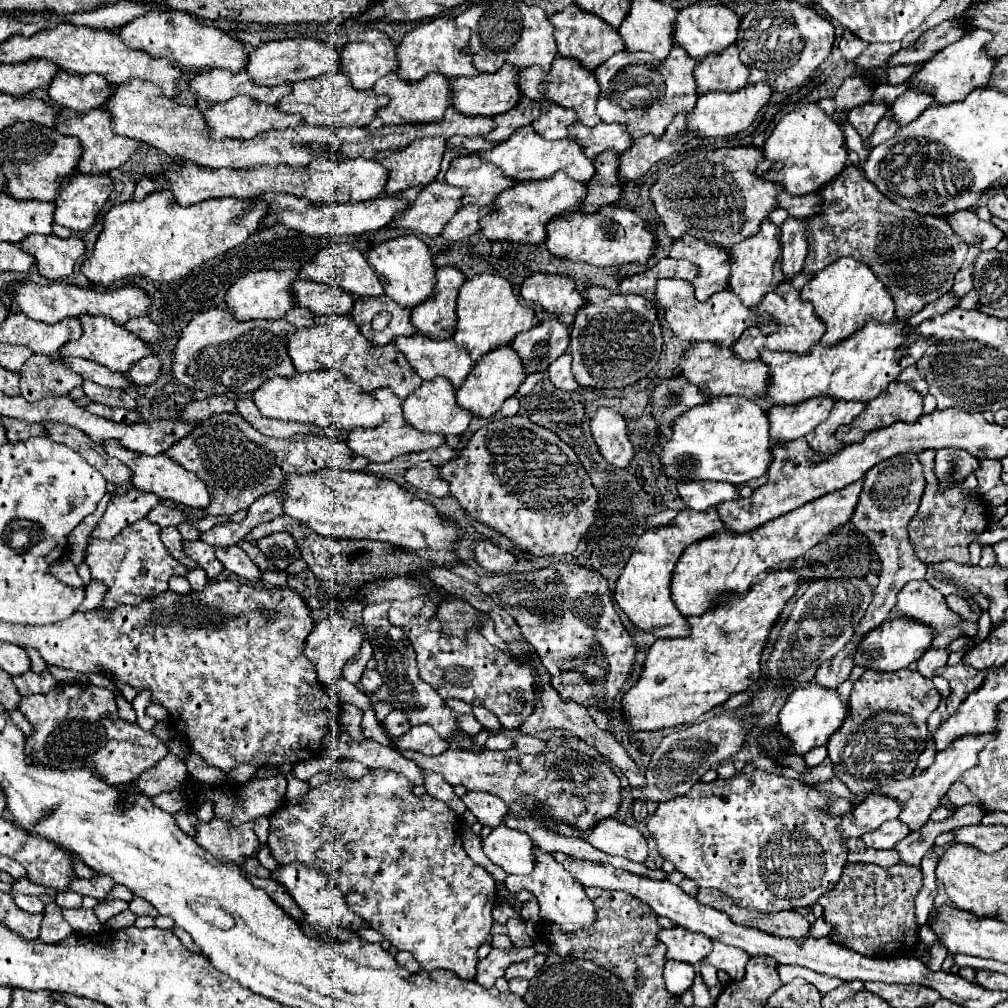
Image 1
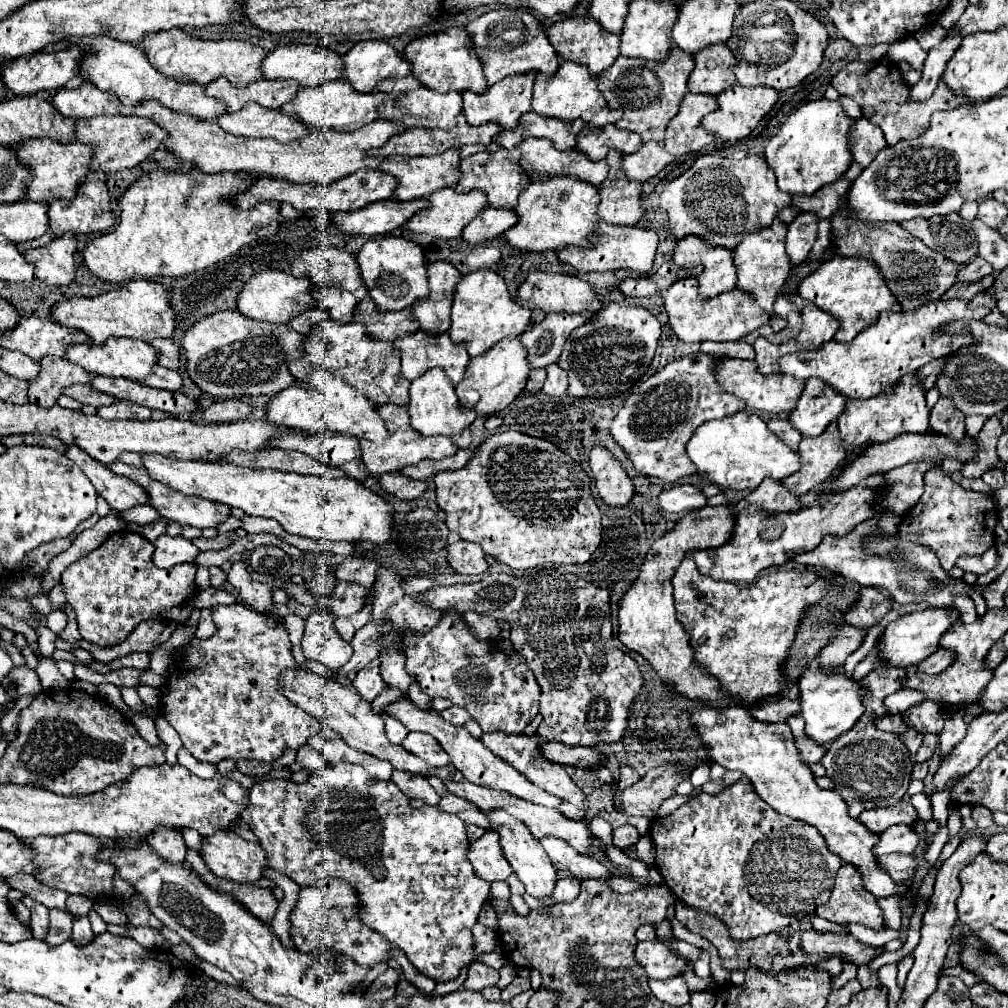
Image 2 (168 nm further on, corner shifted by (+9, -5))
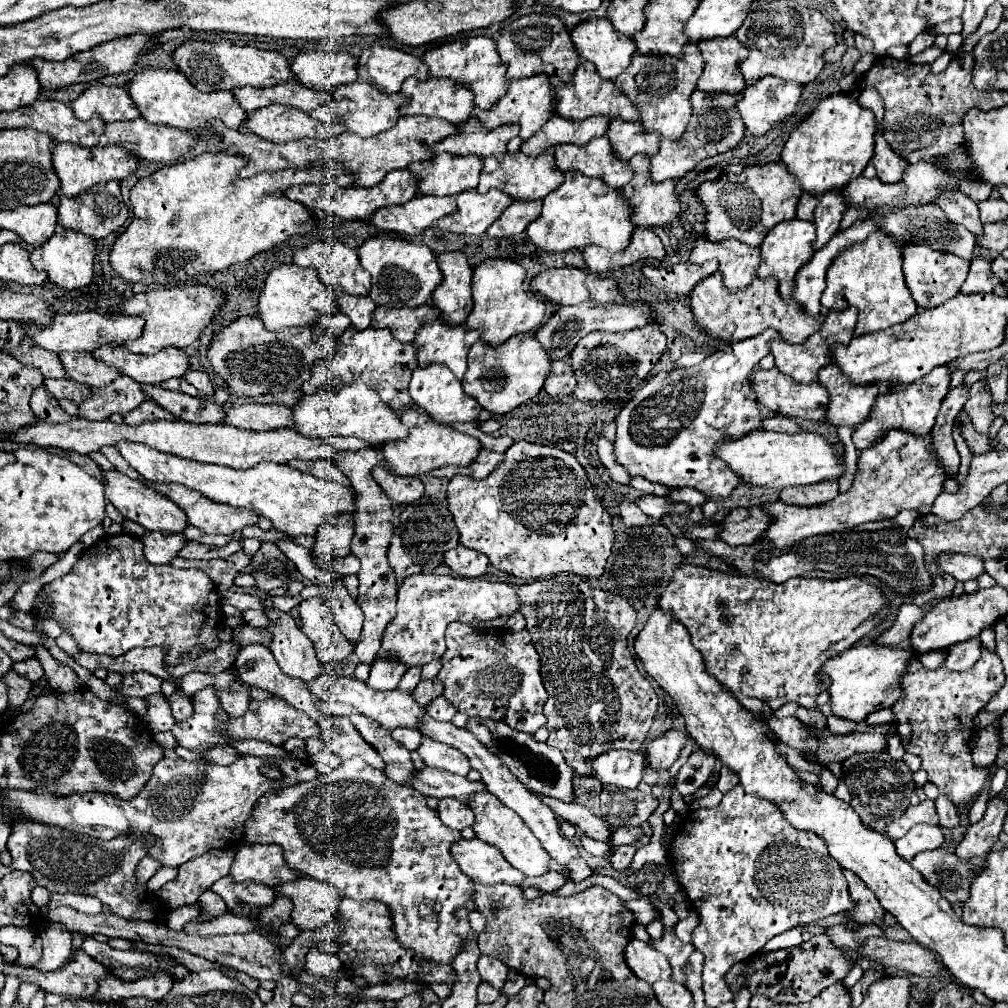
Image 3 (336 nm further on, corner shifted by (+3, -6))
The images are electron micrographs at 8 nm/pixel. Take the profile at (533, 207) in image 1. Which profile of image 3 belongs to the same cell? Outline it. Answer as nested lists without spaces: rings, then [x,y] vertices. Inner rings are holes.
[[[567,172],[559,188],[543,198],[543,212],[527,228],[531,242],[545,252],[583,250],[587,244],[595,244],[609,252],[621,252],[631,238],[635,224],[629,222],[629,204],[619,196],[615,188],[609,188],[599,178],[589,178],[581,172]]]

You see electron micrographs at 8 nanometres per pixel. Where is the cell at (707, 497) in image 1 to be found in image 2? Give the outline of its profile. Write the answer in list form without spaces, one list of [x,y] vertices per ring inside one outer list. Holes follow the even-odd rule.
[[[675,485],[671,489],[665,489],[657,499],[661,511],[665,513],[687,513],[691,509],[699,509],[707,503],[703,493],[693,485]]]

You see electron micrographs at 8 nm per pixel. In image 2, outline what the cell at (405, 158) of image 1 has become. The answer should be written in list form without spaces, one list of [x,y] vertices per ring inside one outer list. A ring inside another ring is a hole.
[[[447,149],[443,155],[435,155],[435,157],[399,157],[395,159],[385,159],[381,163],[381,169],[385,173],[391,173],[397,177],[399,185],[395,189],[395,197],[399,197],[401,201],[411,201],[411,199],[421,199],[431,195],[433,191],[439,191],[443,187],[455,187],[461,179],[461,171],[459,171],[459,149]]]

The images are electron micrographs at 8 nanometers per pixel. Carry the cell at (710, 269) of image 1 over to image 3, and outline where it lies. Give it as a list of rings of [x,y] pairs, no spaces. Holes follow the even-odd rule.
[[[704,236],[699,237],[691,250],[689,262],[703,264],[711,258],[719,260],[719,272],[723,274],[723,284],[729,290],[747,288],[757,276],[759,250],[753,250],[739,240],[711,242]]]

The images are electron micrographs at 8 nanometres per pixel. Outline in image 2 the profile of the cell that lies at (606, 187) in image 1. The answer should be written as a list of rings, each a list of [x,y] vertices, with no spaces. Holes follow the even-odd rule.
[[[611,151],[607,155],[607,163],[611,167],[609,177],[599,187],[601,203],[597,207],[597,215],[611,225],[637,225],[645,209],[641,207],[643,183],[631,181],[621,169],[623,153]]]

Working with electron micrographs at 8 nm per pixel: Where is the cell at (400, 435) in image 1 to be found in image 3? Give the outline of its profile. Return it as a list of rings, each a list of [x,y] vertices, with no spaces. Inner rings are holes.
[[[405,412],[405,414],[417,414],[417,424],[413,428],[409,428],[407,438],[387,442],[381,446],[383,460],[387,462],[387,466],[391,468],[393,474],[397,474],[397,476],[421,476],[421,474],[427,474],[429,470],[445,466],[445,464],[467,466],[479,454],[481,442],[477,438],[461,434],[449,426],[435,424],[433,420],[429,420],[429,416],[425,412],[423,414],[421,412]]]

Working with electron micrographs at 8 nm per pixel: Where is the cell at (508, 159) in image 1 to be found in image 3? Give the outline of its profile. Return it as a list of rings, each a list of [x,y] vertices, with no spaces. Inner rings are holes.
[[[605,136],[591,140],[585,146],[557,144],[553,146],[553,156],[559,172],[577,170],[585,176],[597,176],[611,188],[623,188],[633,178],[629,164],[613,156],[611,144]]]

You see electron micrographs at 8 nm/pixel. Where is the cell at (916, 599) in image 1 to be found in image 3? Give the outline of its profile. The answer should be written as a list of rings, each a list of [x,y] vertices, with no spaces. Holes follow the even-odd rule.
[[[985,646],[981,648],[981,658],[977,660],[977,664],[973,664],[973,668],[967,672],[951,672],[941,667],[936,670],[921,668],[901,677],[903,698],[899,698],[893,706],[895,728],[905,750],[923,758],[927,778],[935,782],[939,790],[945,790],[955,806],[973,800],[987,776],[987,770],[981,770],[973,764],[969,748],[971,740],[967,738],[973,732],[973,716],[981,708],[985,708],[985,704],[997,694],[1003,684],[1003,664],[997,652],[991,652]]]

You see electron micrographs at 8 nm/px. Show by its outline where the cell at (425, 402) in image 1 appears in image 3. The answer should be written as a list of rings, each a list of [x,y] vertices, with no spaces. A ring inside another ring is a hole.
[[[433,364],[429,368],[417,368],[413,372],[411,384],[409,384],[409,394],[413,398],[413,402],[427,412],[437,424],[443,426],[451,426],[455,422],[471,422],[479,416],[479,412],[483,410],[475,398],[467,396],[461,388],[461,380],[457,380],[449,368],[445,368],[443,364]]]

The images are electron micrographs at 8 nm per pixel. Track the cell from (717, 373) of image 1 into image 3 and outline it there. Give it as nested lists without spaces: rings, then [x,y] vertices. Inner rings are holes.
[[[755,368],[749,382],[751,382],[753,392],[757,394],[757,402],[775,414],[789,416],[789,418],[807,418],[807,420],[821,420],[825,416],[825,404],[829,400],[829,394],[817,382],[815,384],[795,384],[793,378],[781,374],[777,368],[771,368],[771,370]]]

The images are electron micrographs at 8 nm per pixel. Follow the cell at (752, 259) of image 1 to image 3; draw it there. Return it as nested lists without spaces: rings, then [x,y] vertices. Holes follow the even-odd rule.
[[[793,218],[793,220],[783,220],[781,224],[777,224],[775,228],[769,230],[769,234],[765,236],[765,240],[761,242],[761,264],[757,270],[757,276],[777,276],[779,280],[779,292],[781,292],[781,300],[791,298],[791,286],[795,280],[797,270],[813,256],[813,238],[815,238],[815,228],[811,222]]]

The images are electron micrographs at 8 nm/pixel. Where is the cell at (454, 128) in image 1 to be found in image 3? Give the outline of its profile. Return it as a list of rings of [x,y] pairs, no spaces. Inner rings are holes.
[[[471,117],[465,124],[459,126],[459,132],[447,136],[445,140],[429,146],[433,154],[449,152],[449,154],[473,154],[477,158],[493,156],[503,160],[507,142],[519,134],[517,124],[503,124],[495,130],[485,130],[477,118]]]

